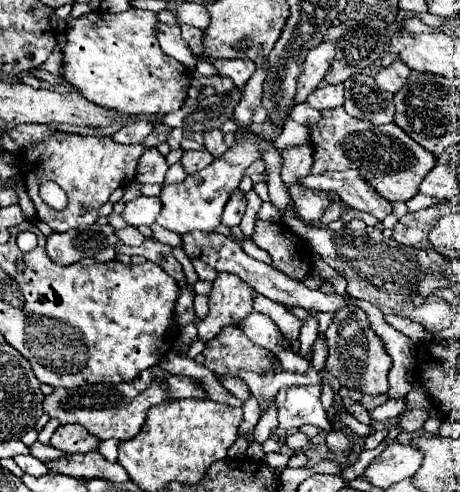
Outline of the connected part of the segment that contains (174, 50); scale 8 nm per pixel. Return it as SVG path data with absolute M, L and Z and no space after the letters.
M158 24L156 26L156 38L158 38L158 42L160 42L160 46L162 46L162 50L168 54L168 56L172 56L172 58L176 58L178 62L182 62L188 70L192 70L194 66L196 66L196 62L194 62L194 54L190 52L190 48L186 46L186 42L182 40L182 36L180 36L180 26L178 24Z

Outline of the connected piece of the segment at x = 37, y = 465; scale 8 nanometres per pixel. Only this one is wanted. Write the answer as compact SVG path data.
M20 454L20 456L14 456L12 460L14 460L26 474L30 474L30 476L44 476L44 474L48 474L48 466L46 466L42 460L30 456L30 454Z

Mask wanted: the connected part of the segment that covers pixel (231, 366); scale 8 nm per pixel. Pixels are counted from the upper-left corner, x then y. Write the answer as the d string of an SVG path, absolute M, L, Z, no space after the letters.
M224 328L224 332L218 336L218 340L210 340L204 348L204 366L212 370L214 374L238 374L238 370L250 370L258 374L268 374L268 372L282 372L282 366L278 358L252 344L250 338L238 328Z

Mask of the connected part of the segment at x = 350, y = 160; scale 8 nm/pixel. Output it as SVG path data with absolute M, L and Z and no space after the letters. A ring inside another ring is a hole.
M328 108L320 112L322 118L318 124L310 124L310 146L314 148L314 164L312 164L312 172L320 174L326 170L348 170L348 168L358 168L360 176L366 178L366 182L370 182L370 186L386 200L394 202L394 200L410 200L418 194L418 186L424 180L424 176L434 168L434 156L420 148L420 144L416 144L406 132L402 132L394 122L386 124L386 126L374 126L368 124L366 120L352 120L352 116L348 116L344 112L344 108Z

